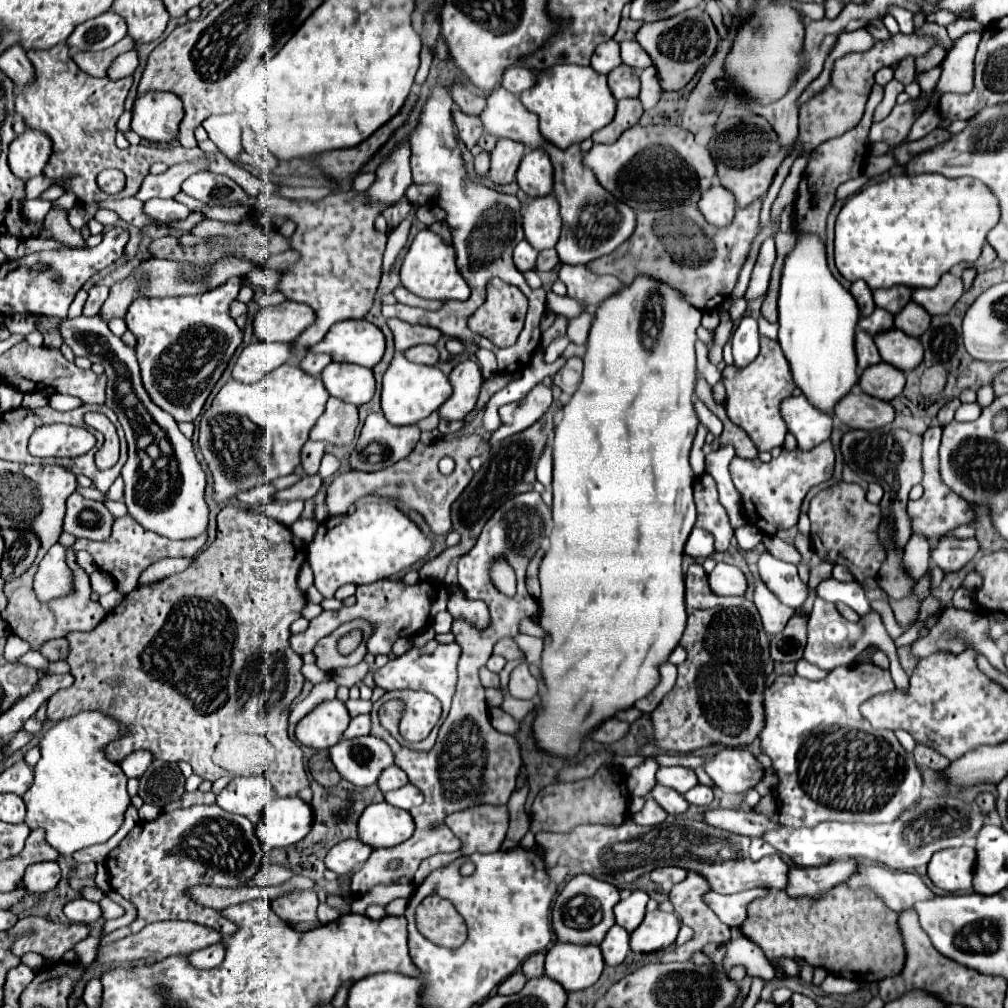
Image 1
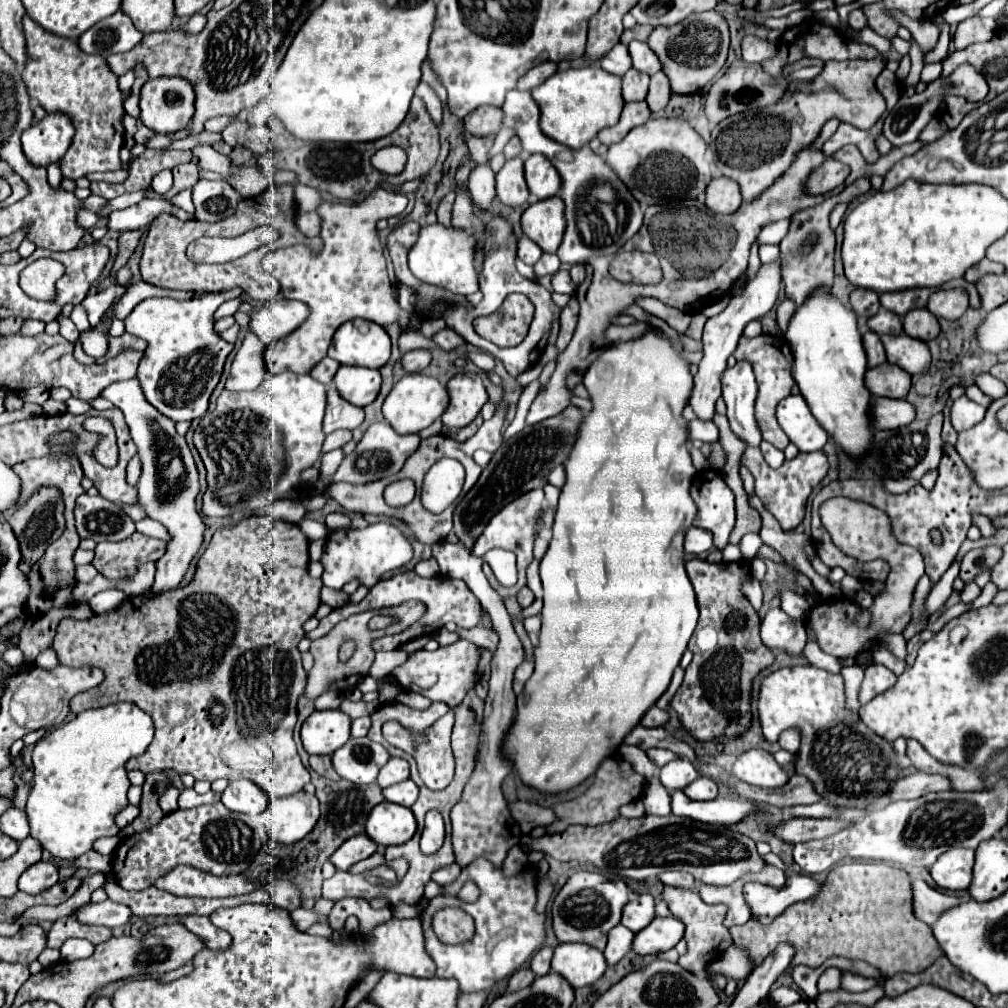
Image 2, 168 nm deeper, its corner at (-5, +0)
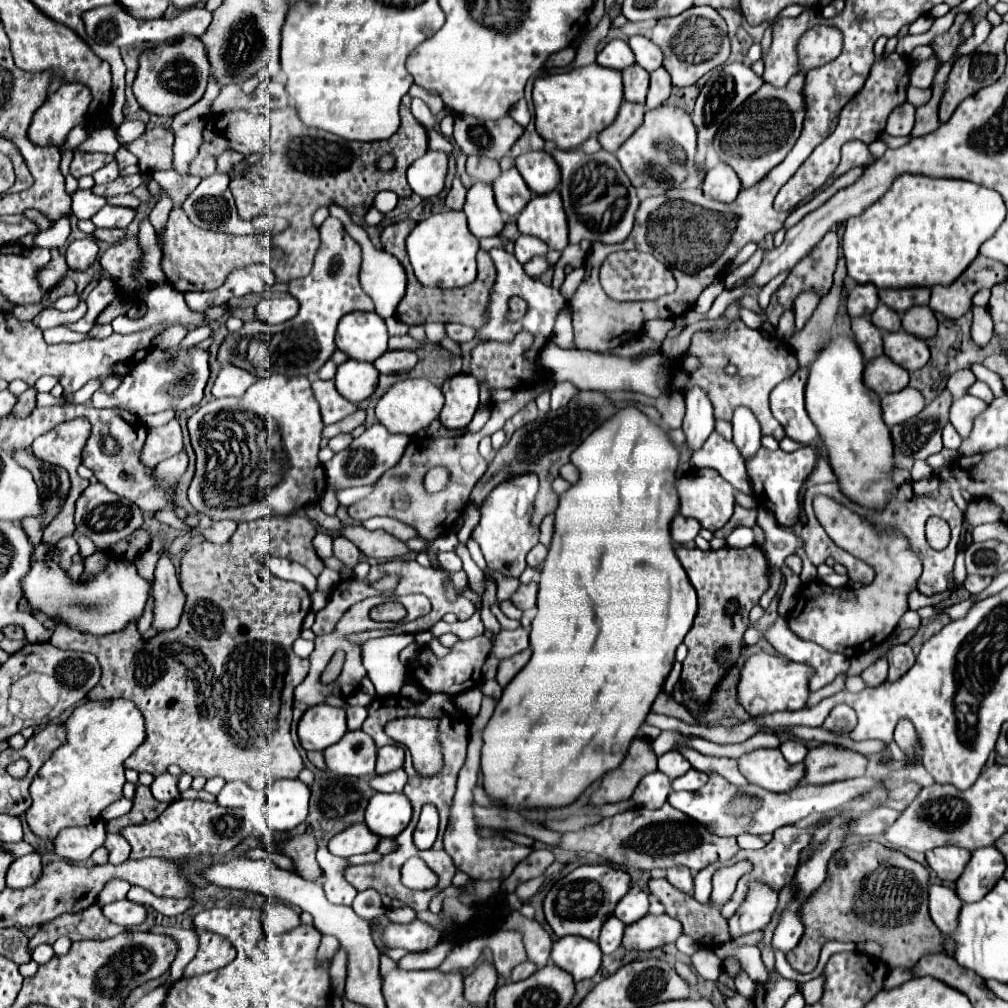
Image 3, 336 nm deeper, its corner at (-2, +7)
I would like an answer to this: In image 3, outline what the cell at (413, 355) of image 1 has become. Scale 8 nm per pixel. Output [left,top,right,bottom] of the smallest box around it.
[374,350,418,374]

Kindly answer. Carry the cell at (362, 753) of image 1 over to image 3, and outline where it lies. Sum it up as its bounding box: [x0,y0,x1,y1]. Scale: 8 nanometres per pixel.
[324,730,376,776]

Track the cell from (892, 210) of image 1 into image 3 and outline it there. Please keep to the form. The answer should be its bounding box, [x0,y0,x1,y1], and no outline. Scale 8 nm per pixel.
[842,174,1006,288]

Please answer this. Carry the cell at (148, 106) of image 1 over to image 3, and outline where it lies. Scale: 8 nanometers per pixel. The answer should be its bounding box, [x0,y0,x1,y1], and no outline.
[132,36,210,116]

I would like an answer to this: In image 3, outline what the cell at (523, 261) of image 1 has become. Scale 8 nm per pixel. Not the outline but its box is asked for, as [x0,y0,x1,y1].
[514,236,548,264]

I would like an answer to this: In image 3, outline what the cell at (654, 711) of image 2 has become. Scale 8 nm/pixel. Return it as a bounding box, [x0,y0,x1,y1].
[652,692,700,724]

